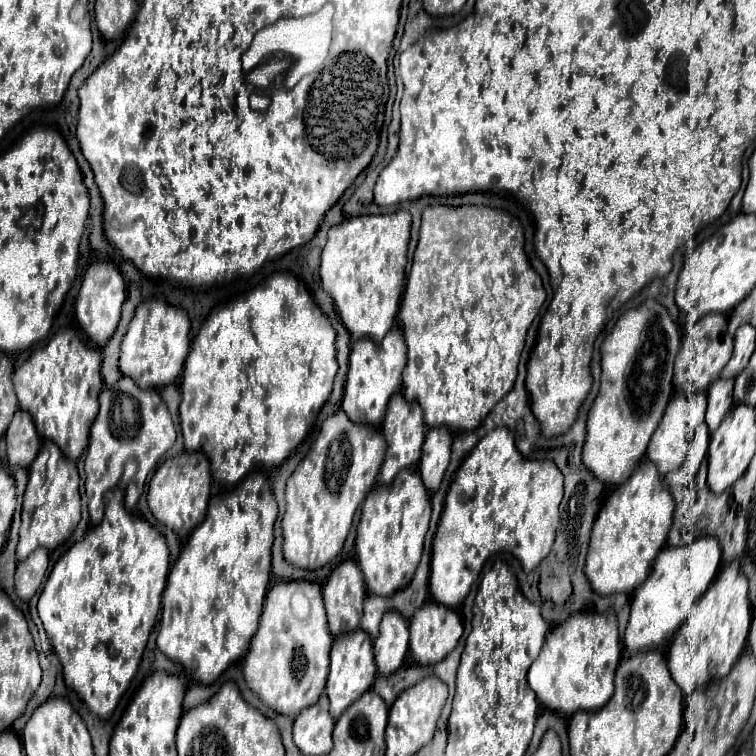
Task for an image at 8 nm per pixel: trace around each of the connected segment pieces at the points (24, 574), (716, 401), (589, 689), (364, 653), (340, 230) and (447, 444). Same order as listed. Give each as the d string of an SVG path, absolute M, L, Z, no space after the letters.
M37 548L27 560L17 564L17 574L15 574L15 592L21 600L29 602L33 598L33 594L37 592L37 588L43 582L43 576L47 572L47 550L45 548Z
M715 380L709 390L709 406L707 406L707 416L705 422L709 426L709 432L713 432L715 428L719 428L723 416L727 416L727 412L733 408L733 380Z
M579 612L549 632L539 658L529 668L529 686L545 708L563 716L571 716L579 710L597 712L611 698L619 660L617 618L613 614Z
M355 630L349 634L337 636L331 650L331 670L329 670L327 686L325 686L325 692L329 696L331 716L339 718L341 712L345 712L349 704L353 704L363 692L371 688L375 676L377 676L377 668L375 668L375 658L373 658L373 640L369 638L369 634L363 630Z
M399 210L395 214L379 214L379 216L357 216L349 218L329 230L327 244L321 256L321 284L323 290L333 298L337 314L345 328L351 332L353 340L371 338L381 340L393 326L399 300L405 286L405 264L407 264L407 244L411 230L411 214L407 210Z
M445 426L431 428L425 436L423 456L419 462L419 474L429 494L439 490L443 474L449 466L449 456L451 456L451 432Z

